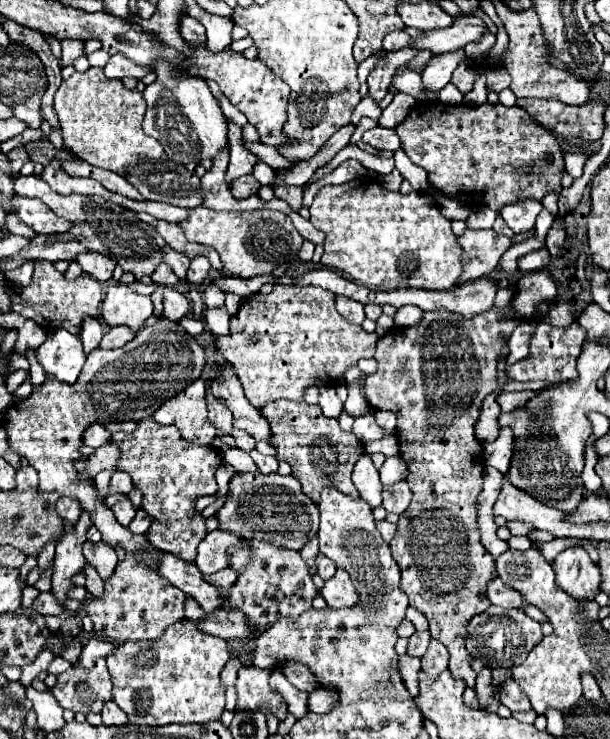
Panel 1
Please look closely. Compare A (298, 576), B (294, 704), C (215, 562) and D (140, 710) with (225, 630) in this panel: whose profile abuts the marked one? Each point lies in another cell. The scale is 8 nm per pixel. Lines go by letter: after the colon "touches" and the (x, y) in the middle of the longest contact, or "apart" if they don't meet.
A: touches (246, 617)
B: apart
C: apart
D: touches (210, 633)

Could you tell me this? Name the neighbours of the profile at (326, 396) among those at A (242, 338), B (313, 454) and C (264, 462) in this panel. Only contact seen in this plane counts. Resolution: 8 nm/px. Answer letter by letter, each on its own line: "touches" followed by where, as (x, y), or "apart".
A: touches (325, 383)
B: touches (324, 414)
C: apart

